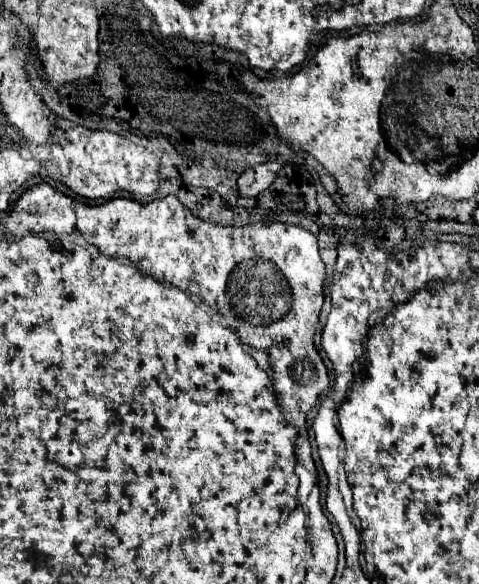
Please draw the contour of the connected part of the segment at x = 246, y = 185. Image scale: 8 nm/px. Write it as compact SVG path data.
M266 162L266 164L258 164L248 168L240 178L238 178L238 190L240 196L244 198L254 198L258 194L262 194L278 175L281 164L279 162Z

